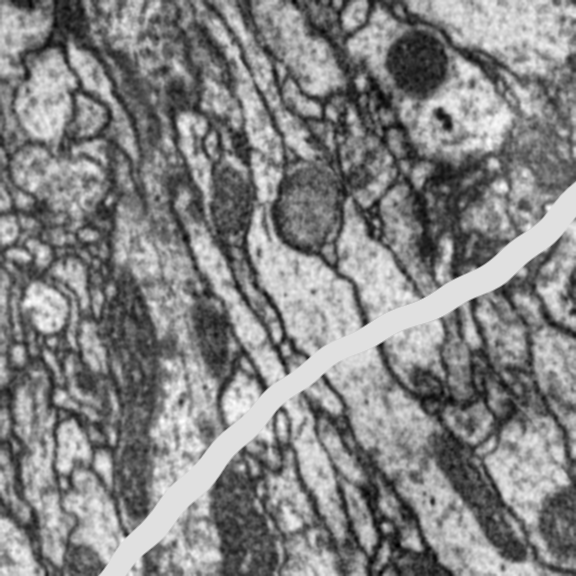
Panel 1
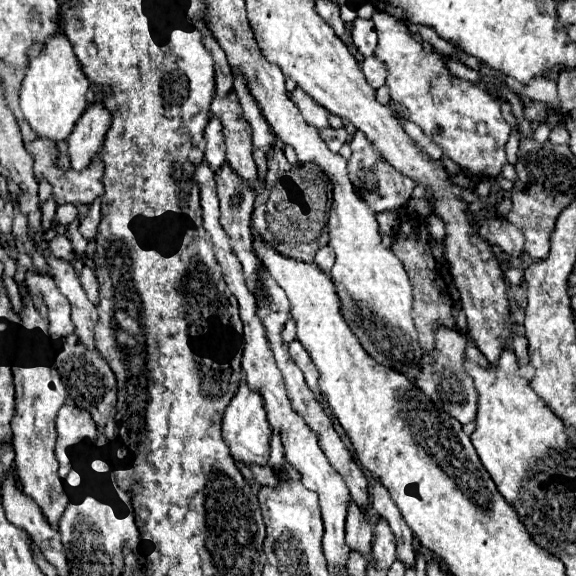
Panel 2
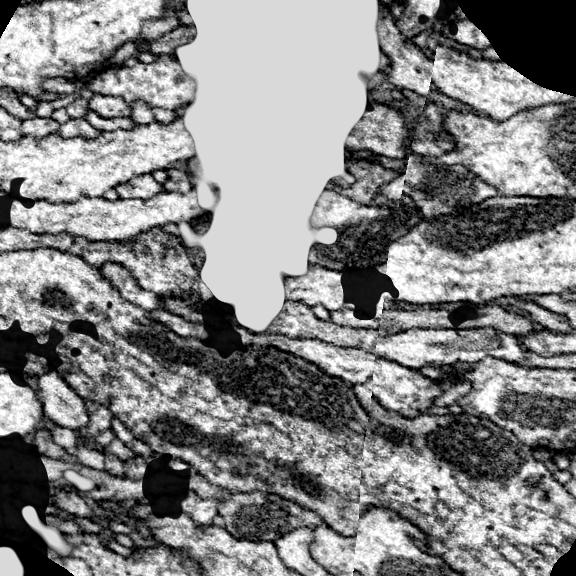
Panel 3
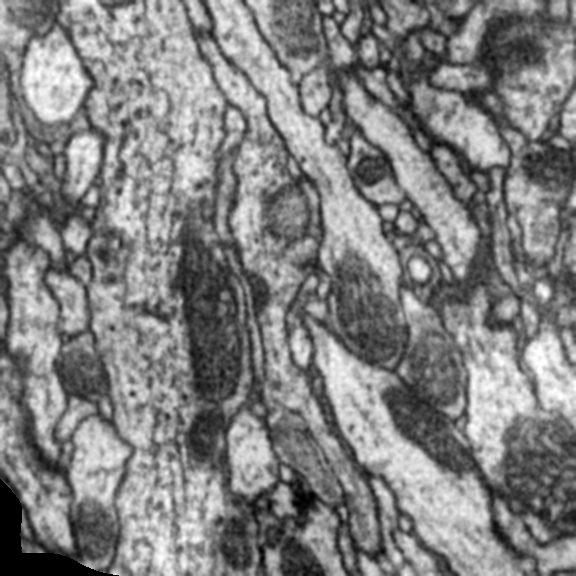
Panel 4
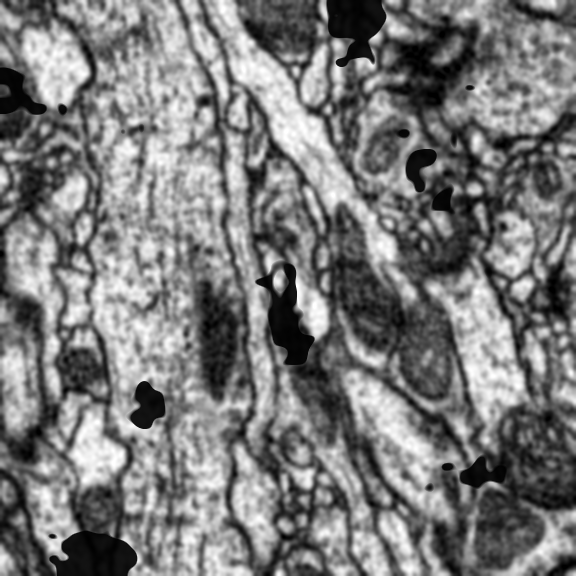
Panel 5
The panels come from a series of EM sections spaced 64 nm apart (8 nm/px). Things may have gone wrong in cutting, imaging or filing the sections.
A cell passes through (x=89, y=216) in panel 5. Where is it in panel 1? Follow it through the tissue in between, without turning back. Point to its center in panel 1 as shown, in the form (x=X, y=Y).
(x=44, y=255)

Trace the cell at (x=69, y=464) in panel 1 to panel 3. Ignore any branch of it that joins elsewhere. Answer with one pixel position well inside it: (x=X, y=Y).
(x=293, y=548)

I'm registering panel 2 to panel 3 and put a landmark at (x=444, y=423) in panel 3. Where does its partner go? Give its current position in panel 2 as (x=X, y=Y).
(x=240, y=494)

